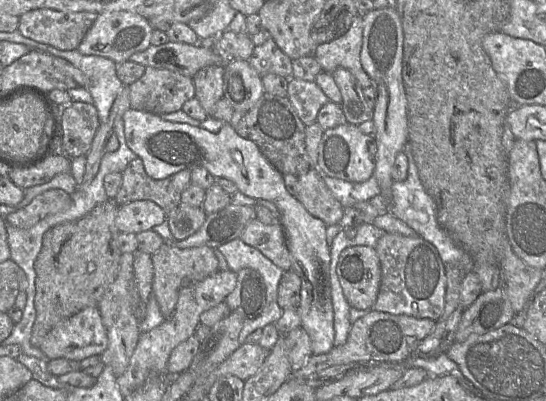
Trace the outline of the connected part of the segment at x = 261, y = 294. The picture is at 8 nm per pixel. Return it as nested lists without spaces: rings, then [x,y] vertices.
[[[244,268],[236,272],[235,289],[226,297],[225,303],[231,312],[241,314],[244,319],[259,316],[266,306],[266,287],[260,273],[251,268]]]

